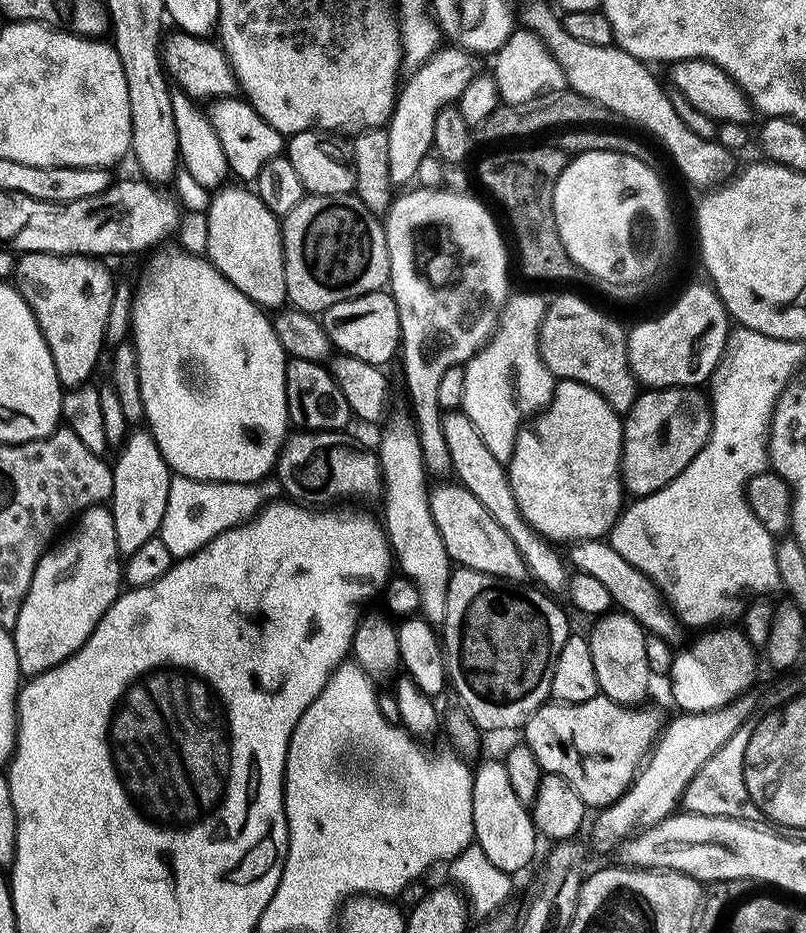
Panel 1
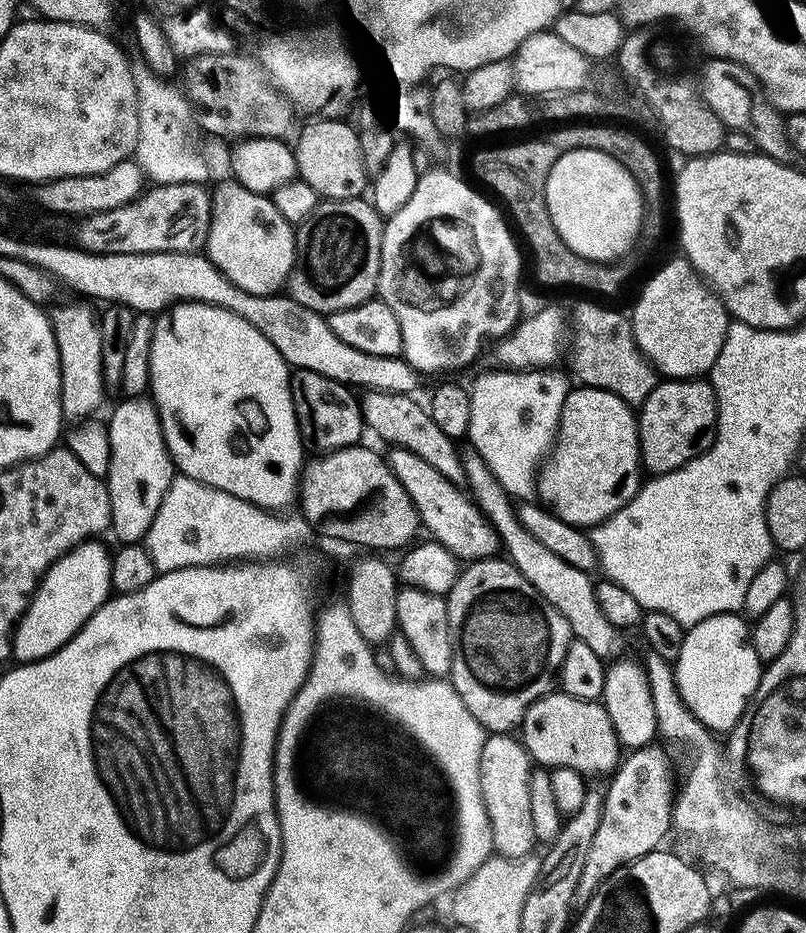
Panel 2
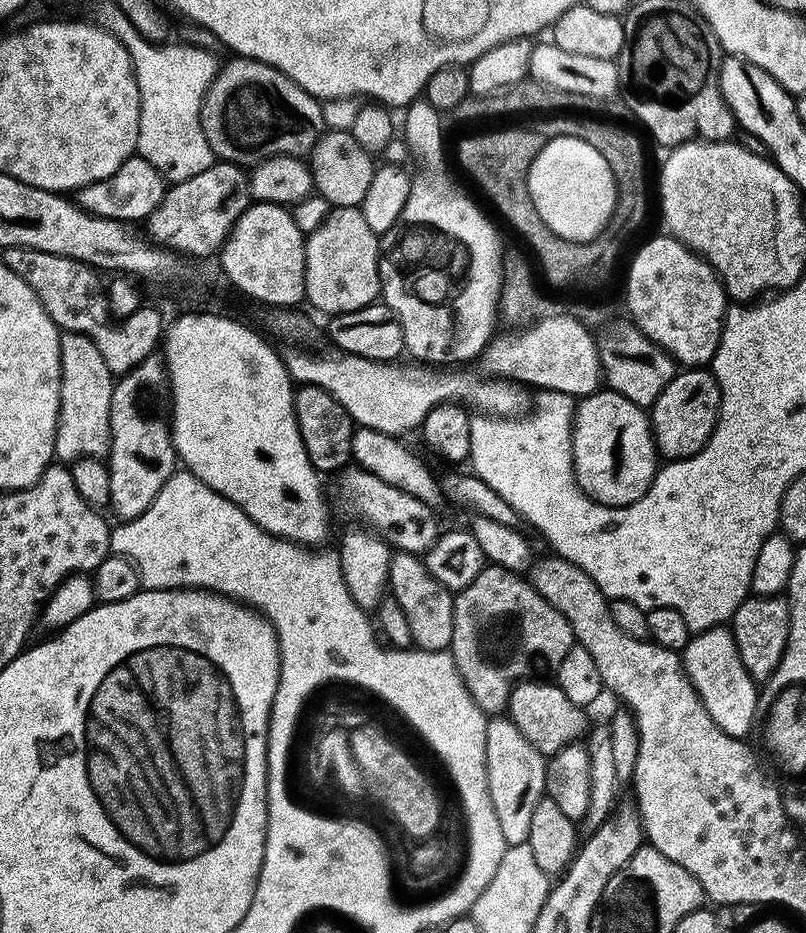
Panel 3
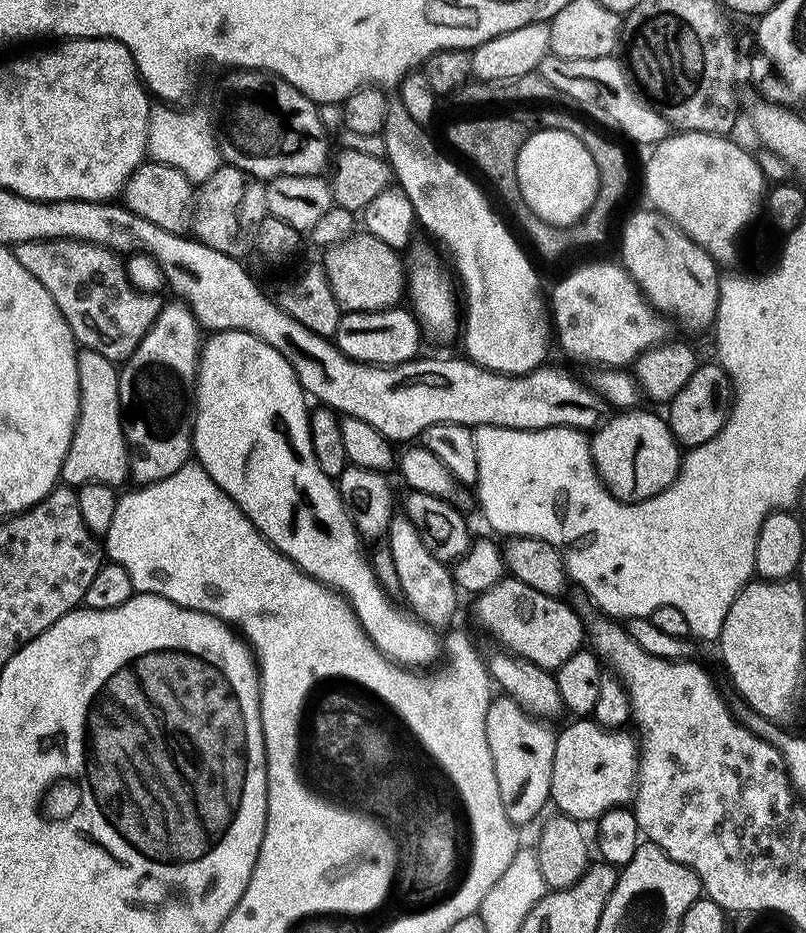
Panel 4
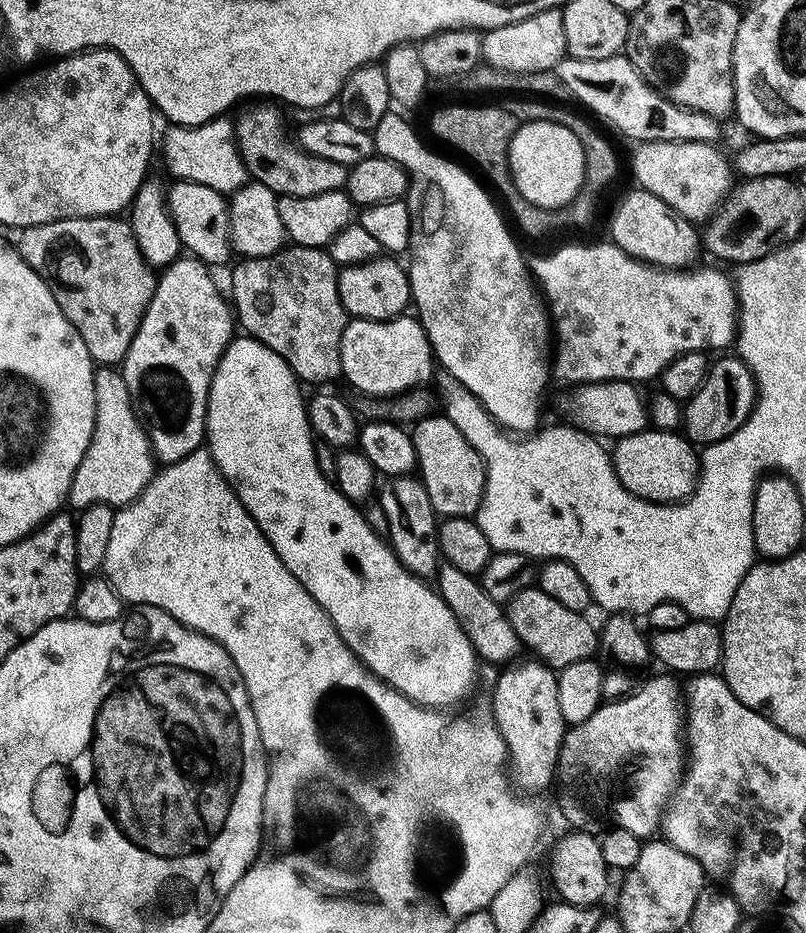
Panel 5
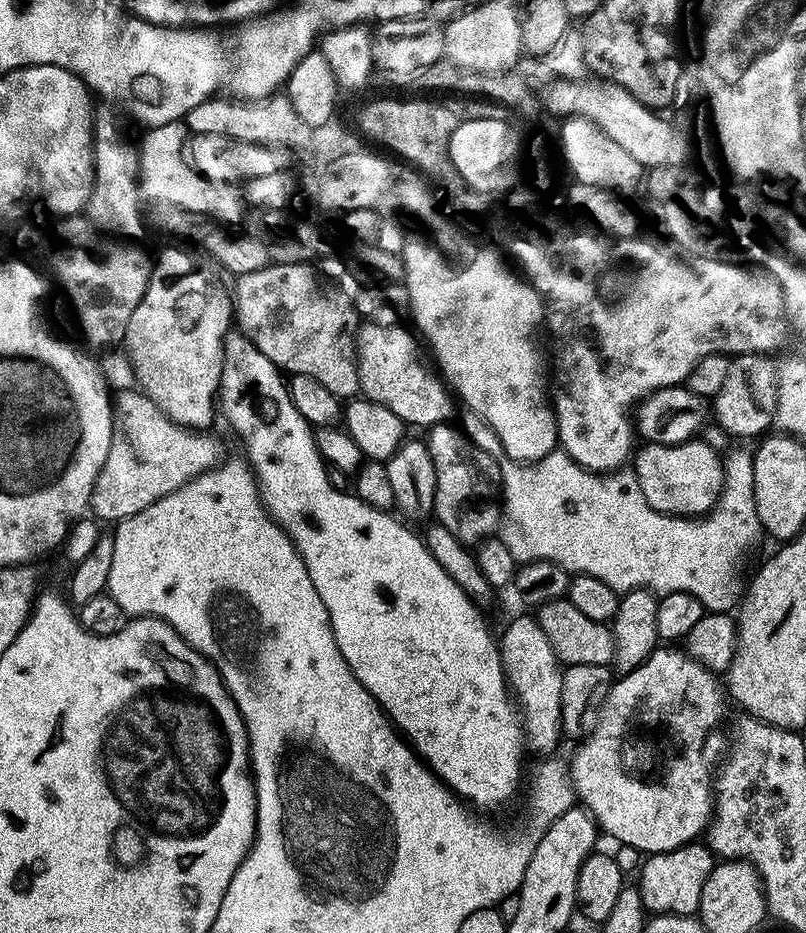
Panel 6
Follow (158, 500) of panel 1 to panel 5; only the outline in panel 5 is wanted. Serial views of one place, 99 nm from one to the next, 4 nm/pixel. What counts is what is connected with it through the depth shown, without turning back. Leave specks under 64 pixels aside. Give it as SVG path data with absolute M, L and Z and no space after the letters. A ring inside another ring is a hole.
M177 258L168 267L159 273L156 281L156 289L148 303L148 309L144 311L142 322L134 334L134 342L130 342L130 350L126 350L126 358L122 362L122 375L126 382L126 390L132 399L132 407L136 409L136 414L140 418L144 431L148 433L148 440L152 444L152 455L156 457L161 465L167 466L186 458L192 451L199 449L206 440L206 425L208 422L208 391L212 385L212 375L216 372L216 366L220 361L220 355L228 347L228 341L233 339L232 324L234 328L234 312L229 301L222 293L216 289L216 284L212 281L209 265L203 260L195 258Z

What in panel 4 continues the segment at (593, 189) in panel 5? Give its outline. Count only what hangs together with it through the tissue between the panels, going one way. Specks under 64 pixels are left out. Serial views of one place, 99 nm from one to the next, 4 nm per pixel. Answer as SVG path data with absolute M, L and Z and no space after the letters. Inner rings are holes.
M564 112L558 120L559 127L574 134L582 143L587 144L590 158L594 158L594 166L598 166L598 194L590 210L576 224L551 224L538 214L528 210L522 198L522 190L518 186L516 163L522 150L524 140L529 136L529 129L524 129L520 120L512 116L476 116L473 120L456 120L448 128L448 140L496 187L496 192L517 212L516 220L524 227L530 243L536 247L540 256L548 260L556 260L575 248L588 248L591 244L600 244L608 236L612 228L612 219L616 216L616 207L624 200L628 187L632 184L632 164L628 161L628 152L619 139L611 140L599 127L591 128L584 120Z

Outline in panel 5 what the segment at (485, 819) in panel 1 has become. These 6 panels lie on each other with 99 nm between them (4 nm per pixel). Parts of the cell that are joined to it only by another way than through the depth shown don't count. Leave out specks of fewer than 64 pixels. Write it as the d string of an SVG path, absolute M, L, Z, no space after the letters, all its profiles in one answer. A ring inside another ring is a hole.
M535 658L527 659L513 662L501 671L504 673L492 688L490 716L504 739L506 756L510 761L510 776L515 787L525 788L520 789L525 793L536 794L532 792L542 791L551 780L553 783L557 775L566 725L562 710L558 707L557 673Z

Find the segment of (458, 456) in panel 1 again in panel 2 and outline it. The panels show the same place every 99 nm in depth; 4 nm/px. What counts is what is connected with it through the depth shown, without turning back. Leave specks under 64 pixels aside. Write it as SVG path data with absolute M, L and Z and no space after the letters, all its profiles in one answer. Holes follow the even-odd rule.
M468 450L468 453L465 451L462 461L468 479L466 488L471 499L483 512L485 519L495 528L507 559L511 560L512 565L520 571L522 578L526 578L526 582L530 582L530 586L534 586L534 590L538 590L538 594L542 594L542 598L546 598L546 602L550 602L550 606L554 606L554 610L558 610L558 614L566 618L575 639L586 642L586 646L590 646L590 650L594 650L594 654L598 654L601 658L619 657L622 632L610 622L606 622L606 614L598 610L593 577L587 572L578 570L578 566L562 562L558 554L546 550L546 546L542 546L538 538L534 538L524 529L522 522L518 522L516 517L513 497L509 496L507 490L500 485L498 478L494 478L490 466L486 466L486 462L475 450Z

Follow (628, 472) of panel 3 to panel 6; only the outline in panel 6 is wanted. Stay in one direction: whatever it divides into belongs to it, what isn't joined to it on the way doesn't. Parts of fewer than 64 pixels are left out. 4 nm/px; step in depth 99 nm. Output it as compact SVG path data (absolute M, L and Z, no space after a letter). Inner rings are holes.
M693 438L691 440L687 440L684 444L650 444L645 443L643 445L644 449L637 451L634 456L634 464L636 460L636 468L634 467L634 479L638 487L640 488L640 492L646 498L646 502L653 508L654 510L658 510L659 512L663 512L666 516L686 516L689 518L695 518L697 516L705 515L710 512L713 505L720 497L720 487L724 482L724 468L722 465L721 457L713 450L710 446L706 446L703 442L703 439Z

